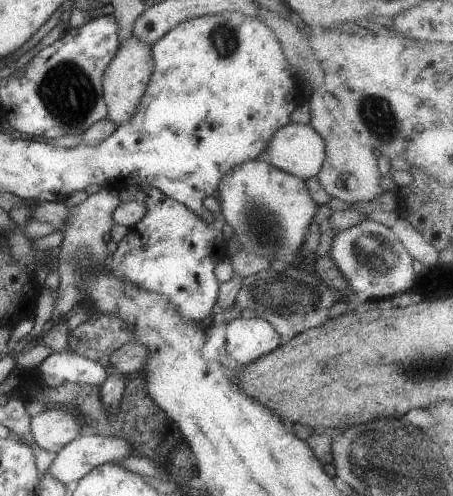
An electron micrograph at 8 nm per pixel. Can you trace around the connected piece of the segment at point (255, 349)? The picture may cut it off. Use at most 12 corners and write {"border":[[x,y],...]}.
{"border":[[261,316],[233,319],[227,357],[236,368],[281,345]]}

